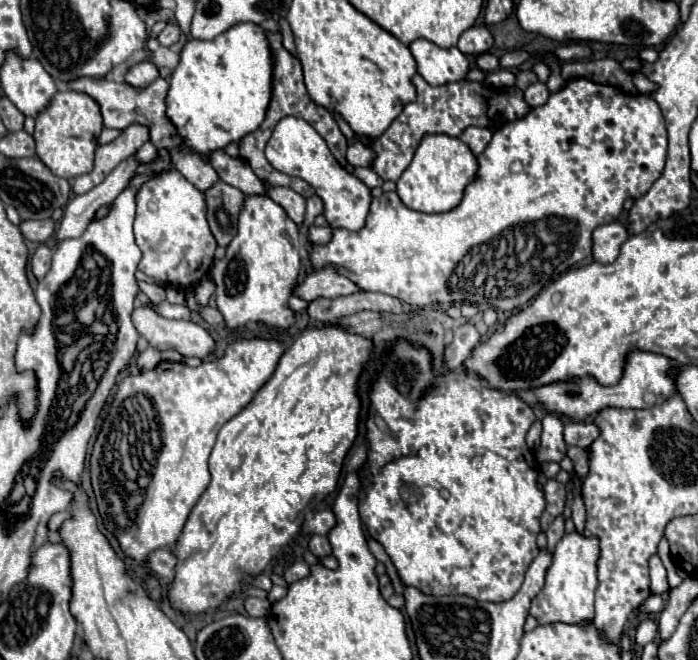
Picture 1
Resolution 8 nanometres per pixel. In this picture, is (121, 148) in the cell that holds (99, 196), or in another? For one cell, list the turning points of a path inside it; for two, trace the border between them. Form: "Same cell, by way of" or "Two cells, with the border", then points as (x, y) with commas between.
Two cells, with the border (72, 195), (88, 193), (96, 185), (100, 185), (120, 163), (123, 163), (131, 156), (135, 156)

